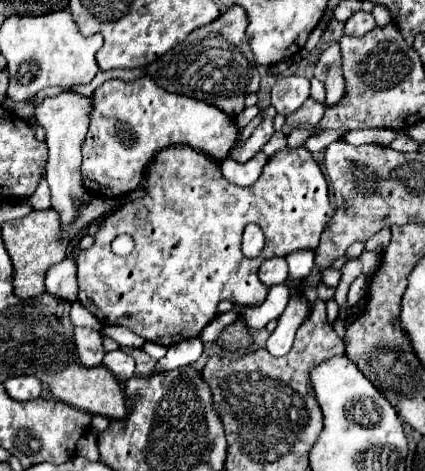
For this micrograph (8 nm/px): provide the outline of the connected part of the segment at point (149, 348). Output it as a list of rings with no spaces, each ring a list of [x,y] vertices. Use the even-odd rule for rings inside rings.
[[[146,342],[142,346],[142,349],[152,358],[158,361],[159,359],[165,356],[165,354],[167,353],[168,347],[154,342]]]

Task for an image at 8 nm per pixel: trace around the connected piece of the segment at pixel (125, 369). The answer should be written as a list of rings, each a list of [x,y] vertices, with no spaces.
[[[113,350],[113,352],[105,354],[103,366],[107,366],[117,376],[119,382],[127,382],[133,376],[135,360],[129,354],[125,354],[123,350]]]

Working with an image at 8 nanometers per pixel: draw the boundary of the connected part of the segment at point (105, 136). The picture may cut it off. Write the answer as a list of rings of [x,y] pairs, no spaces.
[[[143,76],[131,82],[107,80],[93,94],[95,112],[87,140],[83,144],[83,184],[95,196],[117,198],[141,186],[143,172],[155,154],[167,146],[191,146],[213,160],[225,160],[237,144],[239,130],[219,108],[211,108],[201,100],[165,92],[153,78]]]

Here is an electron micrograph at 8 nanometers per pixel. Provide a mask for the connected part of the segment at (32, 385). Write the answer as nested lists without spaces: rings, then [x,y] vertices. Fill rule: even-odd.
[[[13,376],[5,382],[7,394],[17,402],[35,400],[41,394],[41,382],[35,376]]]

